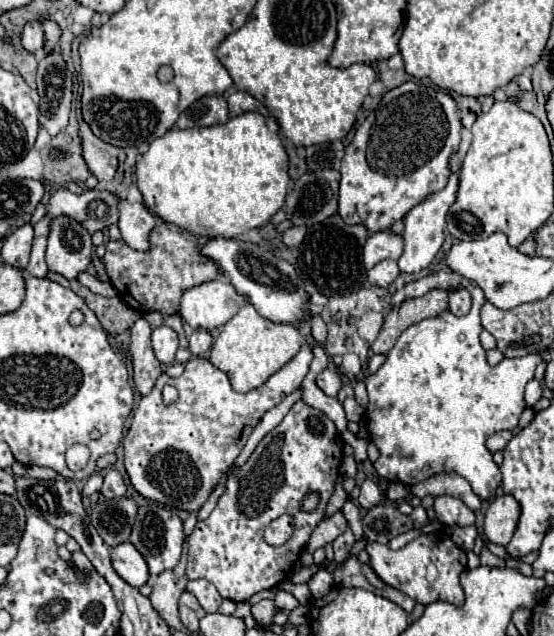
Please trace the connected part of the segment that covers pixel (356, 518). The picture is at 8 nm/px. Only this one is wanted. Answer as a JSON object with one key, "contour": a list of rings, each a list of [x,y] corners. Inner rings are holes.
{"contour":[[[346,500],[344,506],[342,506],[342,512],[344,512],[344,516],[346,516],[346,520],[348,520],[348,526],[352,528],[356,540],[364,538],[364,532],[362,532],[362,518],[360,518],[360,508],[358,508],[358,504],[356,504],[354,500]]]}

